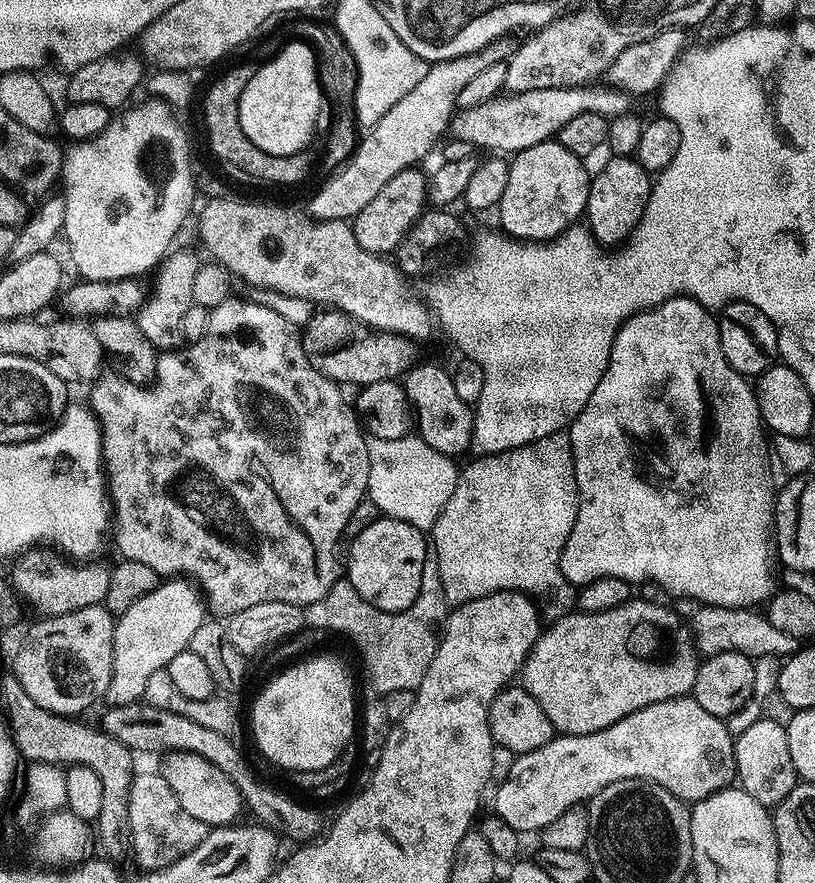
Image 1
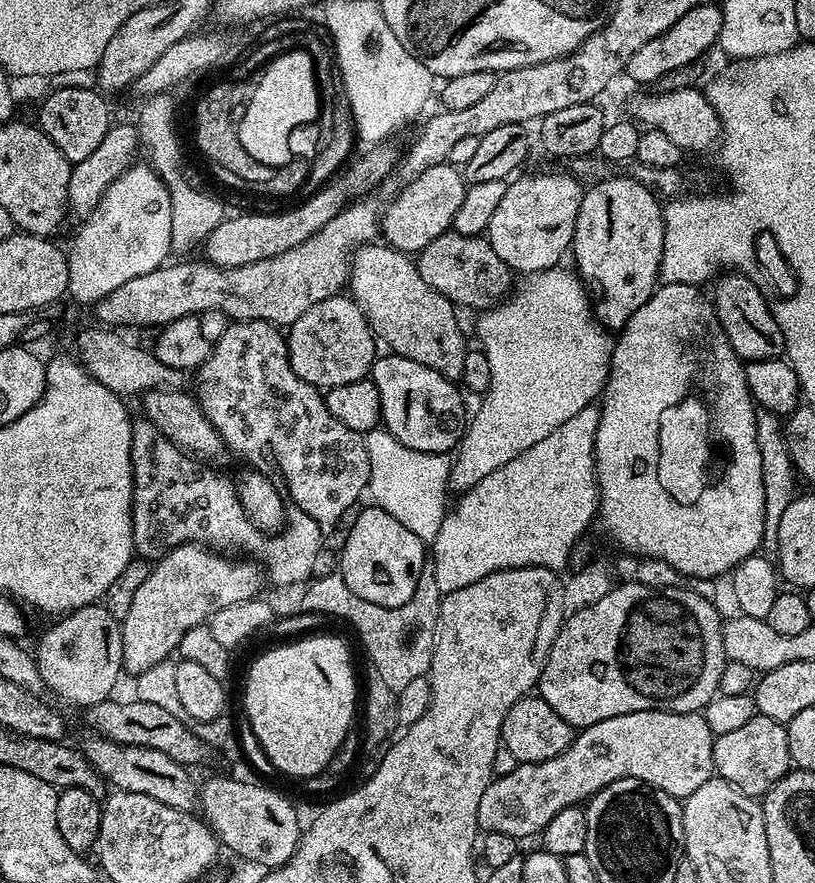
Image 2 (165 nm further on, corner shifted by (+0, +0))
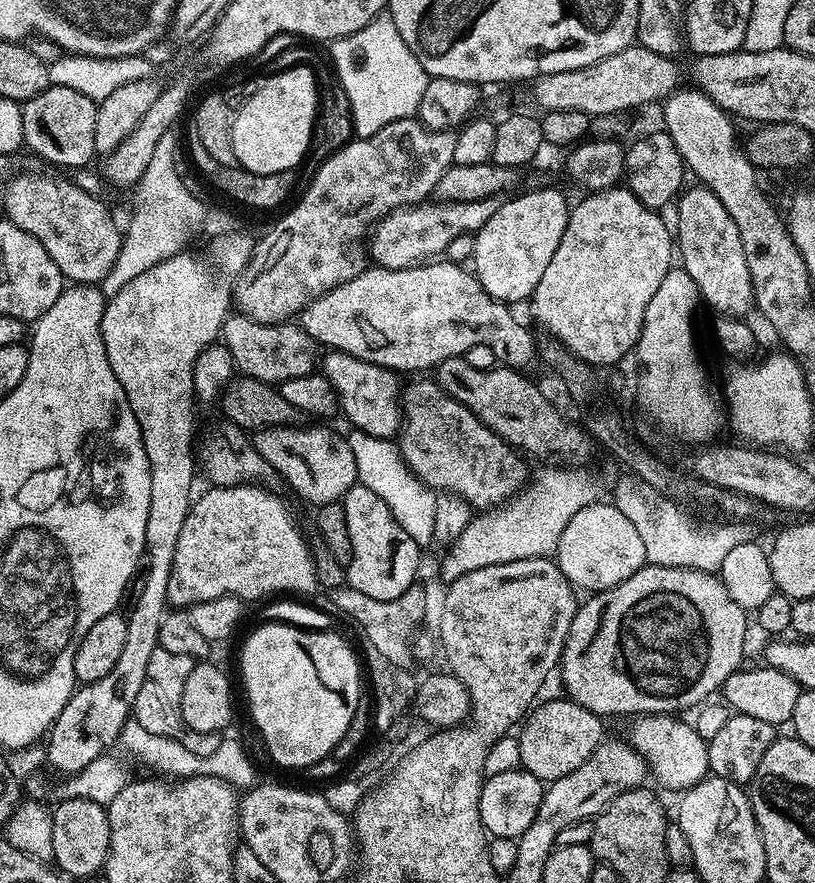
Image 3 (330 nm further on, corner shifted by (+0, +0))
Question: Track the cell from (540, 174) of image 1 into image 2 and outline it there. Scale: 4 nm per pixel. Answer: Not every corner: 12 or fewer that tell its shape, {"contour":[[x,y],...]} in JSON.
{"contour":[[517,175],[486,239],[513,273],[557,267],[586,188]]}

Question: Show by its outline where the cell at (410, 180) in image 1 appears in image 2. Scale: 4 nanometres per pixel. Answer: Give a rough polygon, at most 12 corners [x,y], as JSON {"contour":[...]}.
{"contour":[[422,170],[379,217],[388,247],[419,254],[451,229],[466,181]]}

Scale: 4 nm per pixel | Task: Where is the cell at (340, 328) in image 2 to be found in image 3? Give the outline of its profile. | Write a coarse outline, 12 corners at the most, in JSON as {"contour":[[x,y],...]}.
{"contour":[[224,319],[243,375],[273,386],[311,376],[317,342],[292,322]]}

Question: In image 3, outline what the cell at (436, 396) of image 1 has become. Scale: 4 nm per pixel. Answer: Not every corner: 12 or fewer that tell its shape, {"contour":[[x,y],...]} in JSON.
{"contour":[[332,350],[322,375],[349,425],[380,439],[402,428],[401,377]]}

